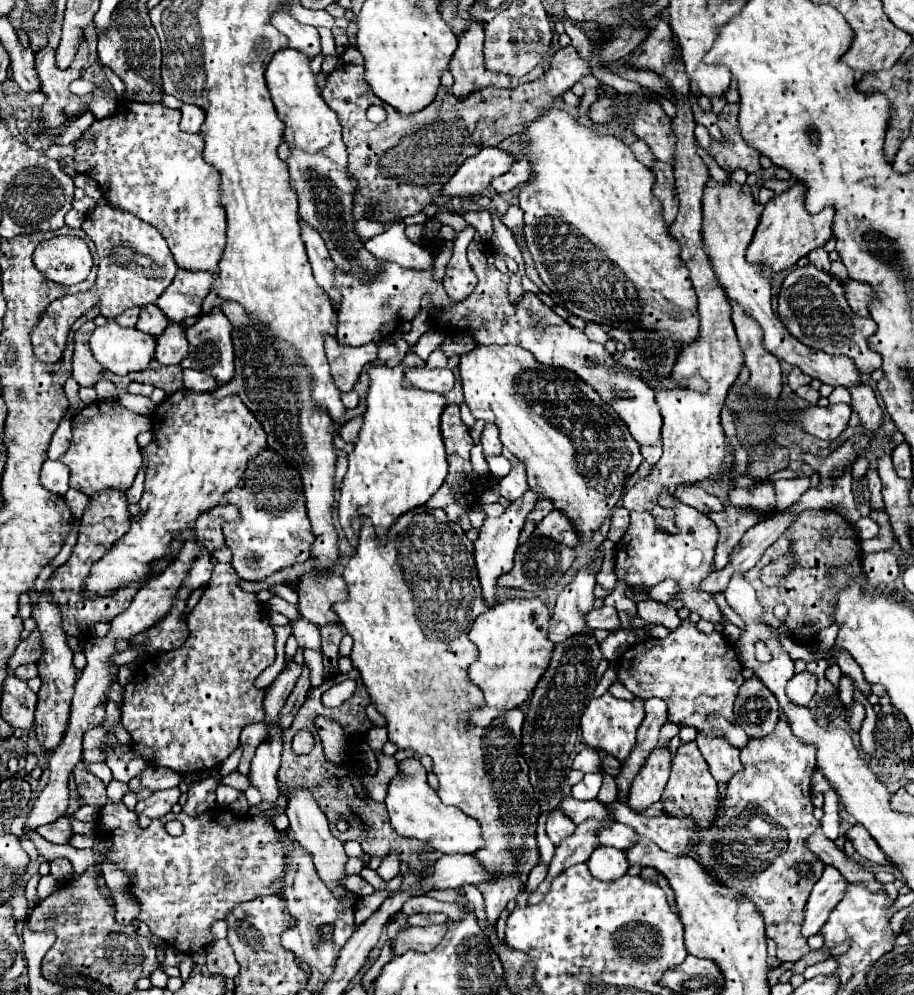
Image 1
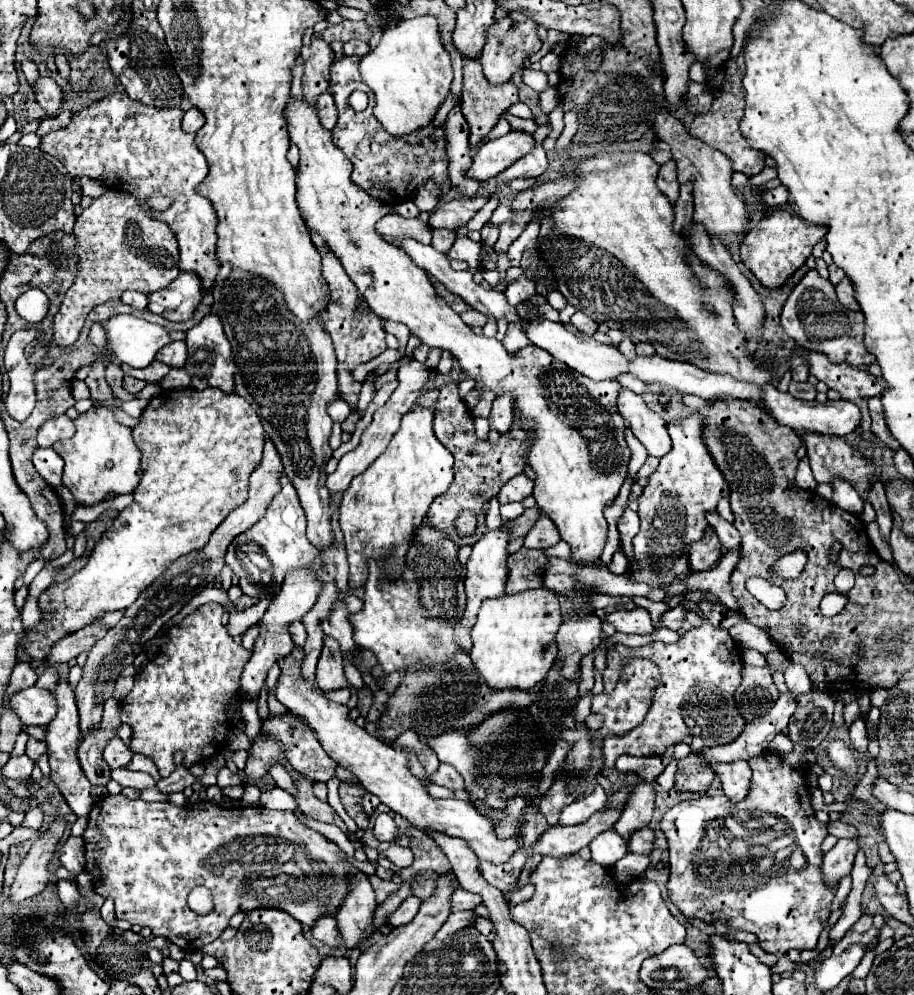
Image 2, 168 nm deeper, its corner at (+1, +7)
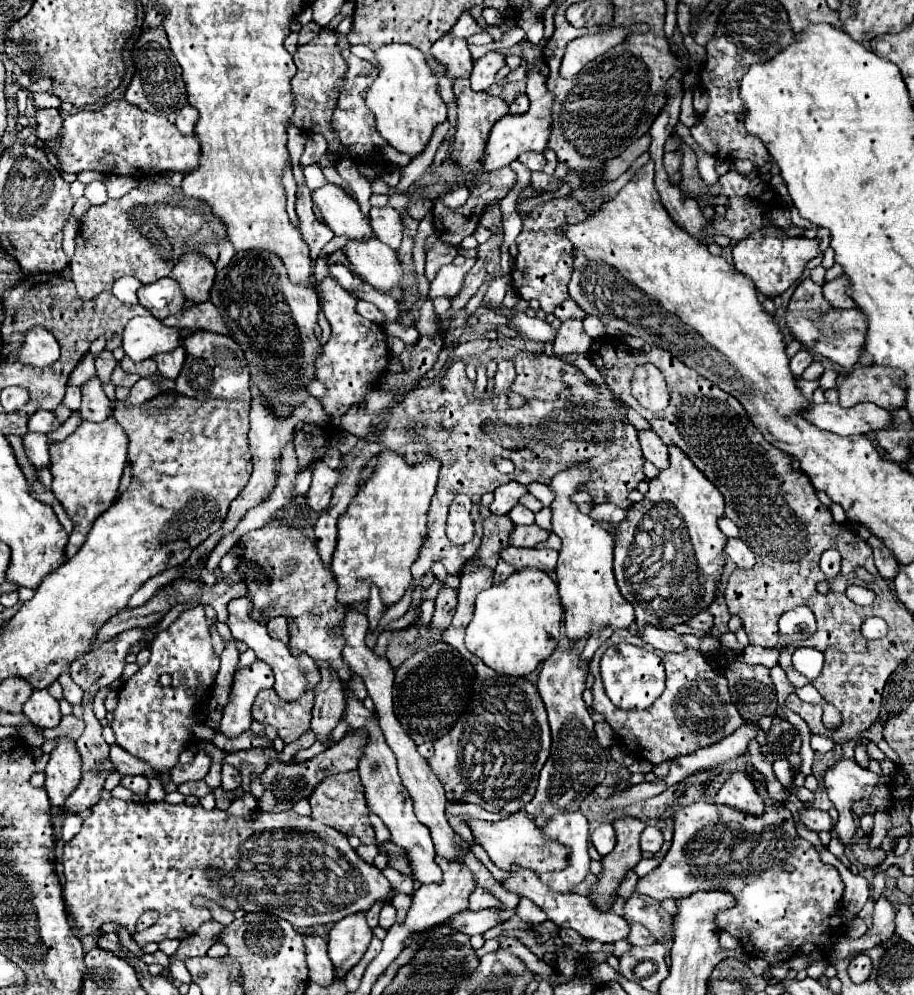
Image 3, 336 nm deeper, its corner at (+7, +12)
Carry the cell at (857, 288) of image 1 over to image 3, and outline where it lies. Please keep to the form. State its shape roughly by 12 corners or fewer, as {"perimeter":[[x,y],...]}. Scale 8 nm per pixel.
{"perimeter":[[849,279],[825,283],[823,295],[837,309],[851,309]]}

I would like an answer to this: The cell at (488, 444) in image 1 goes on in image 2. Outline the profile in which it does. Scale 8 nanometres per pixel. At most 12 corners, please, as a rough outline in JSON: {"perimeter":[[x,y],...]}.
{"perimeter":[[509,394],[497,396],[489,424],[503,436],[513,424]]}

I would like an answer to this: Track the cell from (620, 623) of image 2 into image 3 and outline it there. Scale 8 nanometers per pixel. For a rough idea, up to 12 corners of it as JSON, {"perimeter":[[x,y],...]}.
{"perimeter":[[647,625],[639,637],[661,651],[687,651],[677,631]]}

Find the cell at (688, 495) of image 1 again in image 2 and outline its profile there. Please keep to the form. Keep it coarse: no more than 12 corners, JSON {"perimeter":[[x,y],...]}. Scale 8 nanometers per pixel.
{"perimeter":[[717,510],[707,512],[707,522],[715,528],[727,550],[741,544],[737,528],[723,520]]}

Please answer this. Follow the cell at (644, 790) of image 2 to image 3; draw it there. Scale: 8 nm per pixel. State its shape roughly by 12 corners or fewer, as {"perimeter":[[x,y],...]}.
{"perimeter":[[617,819],[615,851],[589,901],[611,911],[621,881],[641,861],[639,837],[647,825]]}

